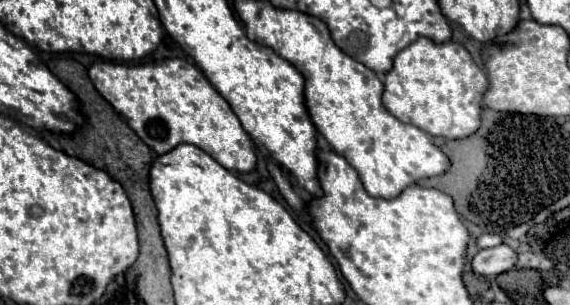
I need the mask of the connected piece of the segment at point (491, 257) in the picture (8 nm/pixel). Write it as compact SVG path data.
M501 244L501 246L495 246L495 248L487 248L487 250L481 250L471 266L473 266L473 272L475 274L483 274L483 276L499 276L503 272L509 272L515 268L515 262L517 262L517 252L507 246L507 244Z

